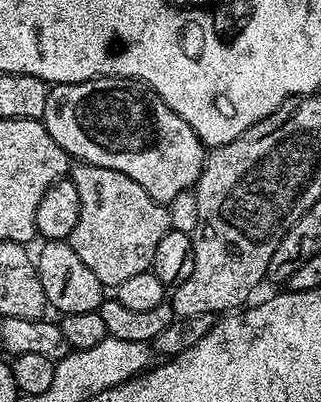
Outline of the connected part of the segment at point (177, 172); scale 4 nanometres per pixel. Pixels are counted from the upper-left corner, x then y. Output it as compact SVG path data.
M96 77L70 85L53 85L47 95L43 120L51 139L55 139L55 143L59 143L61 150L70 158L99 167L111 167L111 171L123 171L123 175L135 179L135 183L139 183L151 199L162 203L170 203L188 189L190 192L205 166L207 147L199 135L148 85L127 77Z

